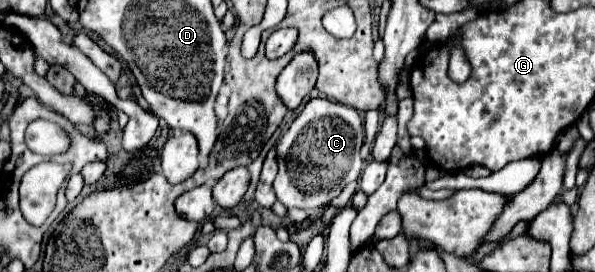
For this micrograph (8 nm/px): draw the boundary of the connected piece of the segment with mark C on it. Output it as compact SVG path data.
M325 97L309 99L305 109L295 117L275 147L279 173L273 187L277 199L285 207L299 207L309 211L329 205L347 183L359 179L363 169L359 149L363 139L365 127L357 109L329 101Z

